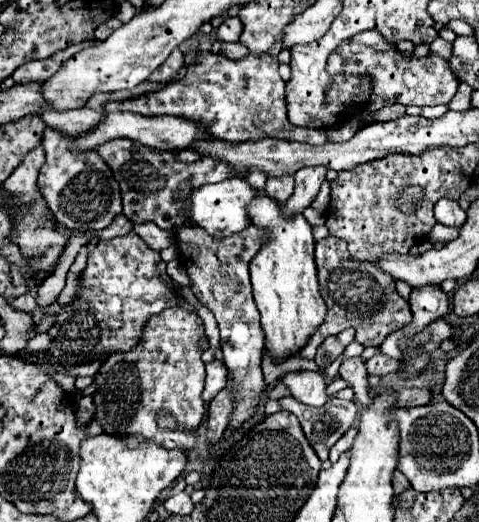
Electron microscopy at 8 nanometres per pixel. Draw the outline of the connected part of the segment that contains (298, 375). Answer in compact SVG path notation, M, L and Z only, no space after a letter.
M295 370L295 372L287 372L281 378L281 382L291 390L295 399L305 405L323 406L329 399L326 394L326 379L317 371Z

